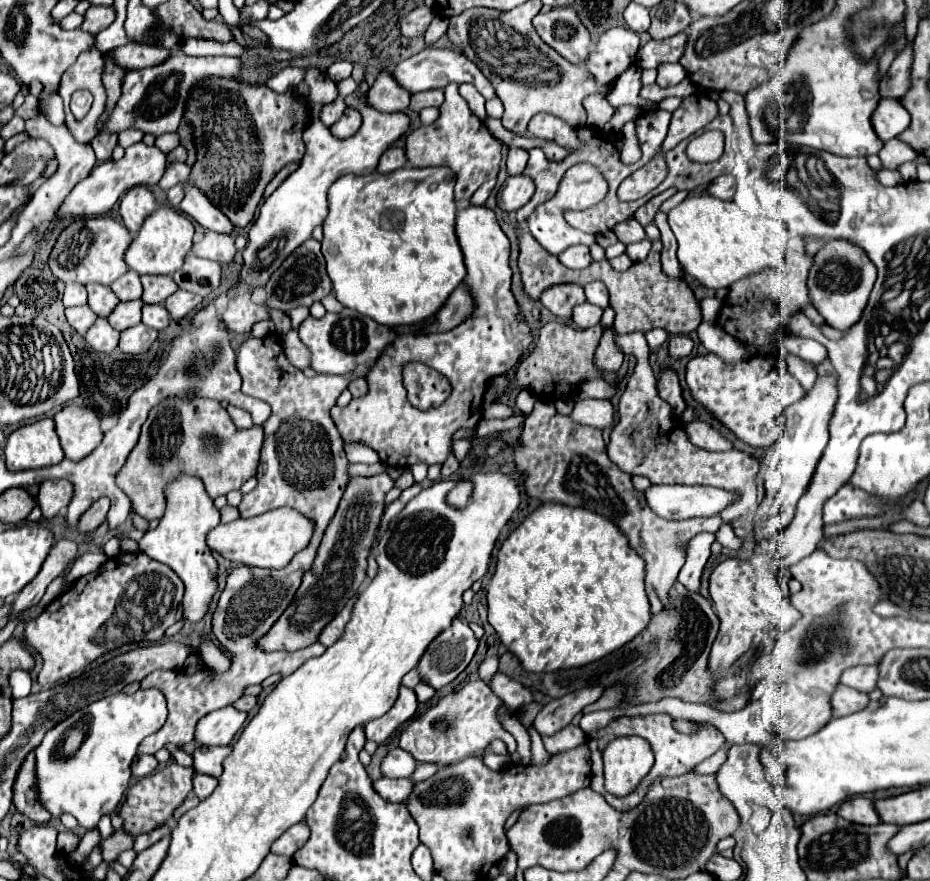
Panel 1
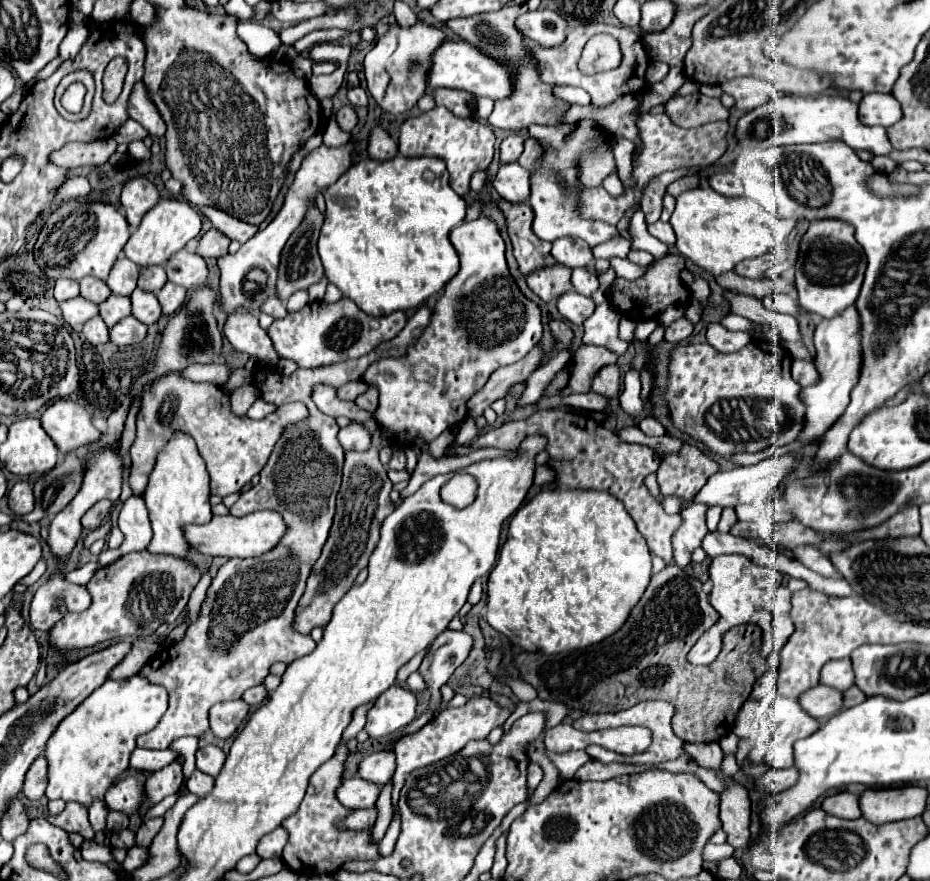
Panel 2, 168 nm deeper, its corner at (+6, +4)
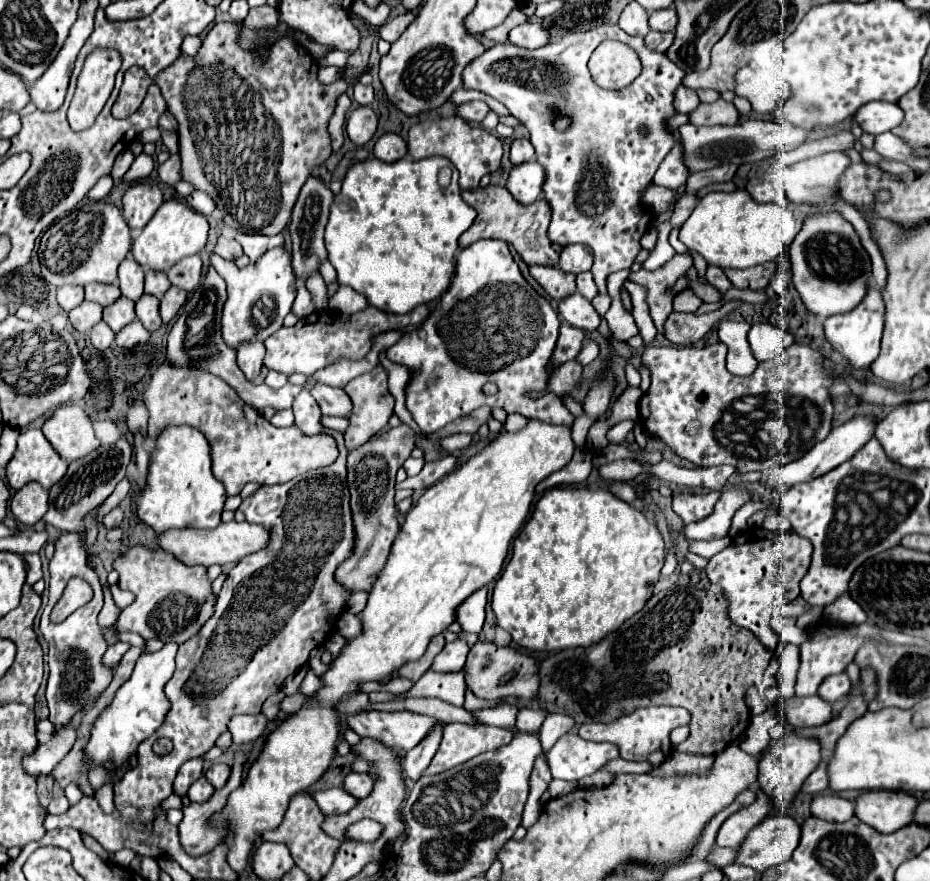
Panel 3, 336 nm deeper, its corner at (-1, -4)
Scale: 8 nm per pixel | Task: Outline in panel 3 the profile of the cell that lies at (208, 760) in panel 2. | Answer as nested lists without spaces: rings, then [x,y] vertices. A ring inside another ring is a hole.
[[[213,764],[213,766],[209,766],[209,770],[205,772],[205,778],[213,784],[213,788],[215,790],[221,790],[223,786],[225,786],[225,782],[227,782],[227,778],[229,778],[229,772],[231,772],[231,768],[227,766],[227,764]]]

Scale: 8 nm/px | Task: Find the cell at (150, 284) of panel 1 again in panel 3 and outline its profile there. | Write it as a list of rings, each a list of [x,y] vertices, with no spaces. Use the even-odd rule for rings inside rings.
[[[149,270],[145,274],[145,292],[147,294],[153,294],[157,298],[161,298],[167,290],[169,290],[171,282],[167,278],[165,272],[157,272],[157,270]]]

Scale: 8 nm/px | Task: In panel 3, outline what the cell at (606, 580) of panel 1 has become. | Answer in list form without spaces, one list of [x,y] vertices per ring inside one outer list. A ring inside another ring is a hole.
[[[555,486],[547,490],[543,494],[543,498],[535,504],[535,510],[533,510],[531,518],[527,520],[527,524],[523,526],[523,530],[513,540],[513,556],[511,556],[509,564],[503,568],[503,572],[501,572],[501,576],[499,576],[497,584],[495,584],[495,590],[493,590],[493,598],[491,598],[491,608],[495,612],[497,626],[505,628],[513,636],[515,644],[519,644],[523,648],[529,648],[533,652],[551,652],[551,650],[563,650],[563,648],[597,644],[597,640],[601,640],[601,636],[607,636],[609,632],[617,630],[629,616],[633,616],[635,612],[639,612],[645,606],[645,602],[653,594],[655,582],[659,580],[659,572],[663,568],[663,560],[665,560],[665,542],[663,542],[663,536],[659,534],[657,524],[651,522],[641,510],[637,510],[635,506],[619,500],[607,488]]]

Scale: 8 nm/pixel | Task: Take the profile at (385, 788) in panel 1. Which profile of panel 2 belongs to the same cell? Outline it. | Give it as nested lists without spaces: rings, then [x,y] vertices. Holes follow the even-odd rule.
[[[360,776],[344,780],[338,788],[338,800],[348,808],[372,808],[380,796],[380,786]]]

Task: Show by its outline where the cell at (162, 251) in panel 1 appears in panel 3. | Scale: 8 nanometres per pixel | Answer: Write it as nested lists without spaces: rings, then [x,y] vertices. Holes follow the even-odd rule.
[[[167,200],[161,204],[161,208],[153,214],[153,218],[147,222],[147,226],[141,230],[141,234],[133,240],[131,254],[133,258],[149,270],[163,270],[167,272],[175,262],[179,262],[185,256],[193,256],[205,248],[207,242],[207,218],[199,214],[197,210],[189,208],[181,200]]]

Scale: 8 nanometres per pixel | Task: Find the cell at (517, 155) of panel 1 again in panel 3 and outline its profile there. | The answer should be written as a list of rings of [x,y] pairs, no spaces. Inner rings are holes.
[[[517,138],[511,144],[511,162],[513,164],[523,164],[535,158],[535,148],[527,138]]]

